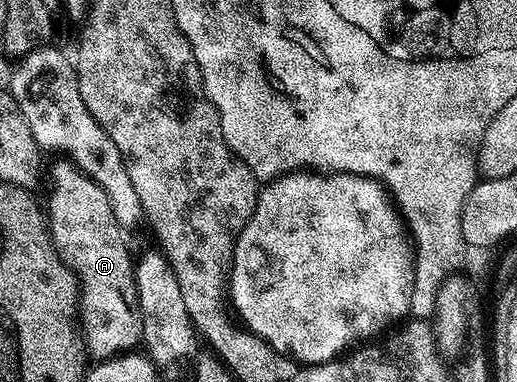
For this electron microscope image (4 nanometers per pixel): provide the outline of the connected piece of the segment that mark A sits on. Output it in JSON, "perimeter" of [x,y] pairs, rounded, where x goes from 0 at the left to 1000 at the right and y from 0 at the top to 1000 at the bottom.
{"perimeter":[[[128,414],[108,416],[108,429],[99,440],[99,505],[91,513],[91,534],[87,524],[87,573],[95,589],[95,615],[99,620],[99,636],[108,660],[112,660],[116,675],[122,678],[122,688],[137,699],[137,709],[143,712],[147,728],[153,733],[153,791],[149,798],[149,848],[157,861],[157,887],[161,893],[161,908],[174,940],[184,948],[197,942],[213,942],[219,932],[234,932],[255,919],[253,911],[261,898],[271,898],[273,890],[273,830],[269,825],[269,777],[261,772],[261,704],[257,699],[257,668],[246,652],[246,639],[238,631],[242,618],[240,599],[232,597],[222,584],[219,571],[219,555],[211,539],[211,524],[203,518],[203,503],[195,497],[191,487],[176,466],[172,466],[147,429],[137,427]]]}

